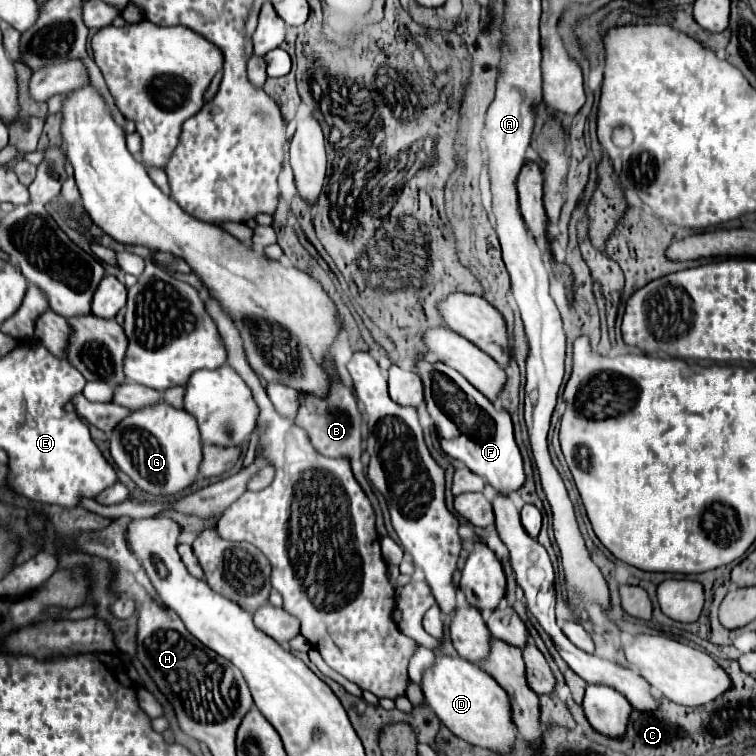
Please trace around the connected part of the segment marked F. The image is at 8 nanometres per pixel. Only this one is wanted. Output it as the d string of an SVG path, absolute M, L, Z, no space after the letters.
M419 355L415 371L423 381L427 411L429 411L431 419L435 421L435 429L439 433L443 451L447 455L459 459L461 463L465 463L473 473L481 475L495 491L501 491L501 493L517 491L525 481L525 473L523 473L523 459L521 459L519 447L517 447L515 437L513 437L513 423L511 423L509 413L505 409L497 411L495 405L483 393L479 393L461 373L457 373L455 369L451 369L451 367L439 363L439 361L429 363L425 357Z

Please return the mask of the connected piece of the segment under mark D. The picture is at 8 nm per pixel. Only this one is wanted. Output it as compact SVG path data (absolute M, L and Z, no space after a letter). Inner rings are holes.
M437 655L435 665L423 675L423 693L427 705L435 711L439 721L459 739L469 745L489 749L493 753L505 753L517 739L517 727L511 719L509 695L501 685L485 673L481 667L461 659Z

